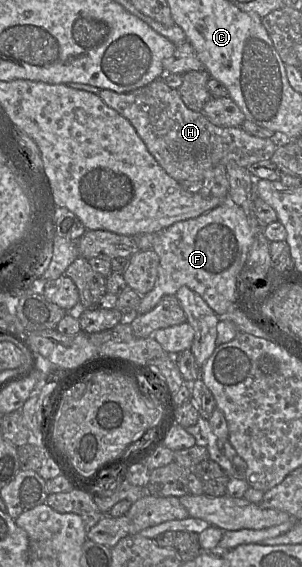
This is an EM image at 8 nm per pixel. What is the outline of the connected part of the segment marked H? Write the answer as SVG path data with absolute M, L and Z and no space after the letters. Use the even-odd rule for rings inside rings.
M162 77L127 93L101 89L99 97L131 123L150 154L176 181L203 180L205 172L218 164L235 162L248 167L270 160L278 148L270 138L252 136L241 127L212 124L201 112L189 109L179 91L170 88Z

